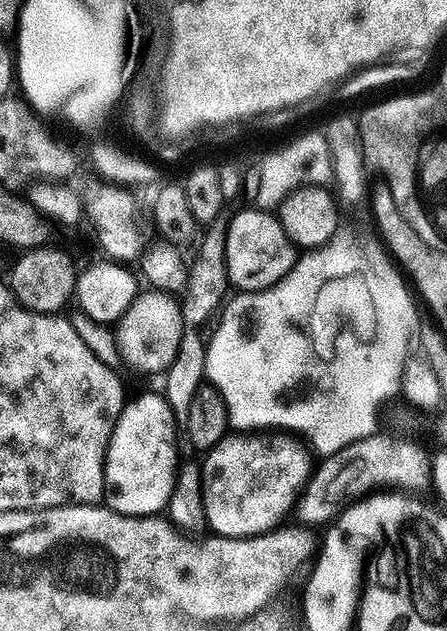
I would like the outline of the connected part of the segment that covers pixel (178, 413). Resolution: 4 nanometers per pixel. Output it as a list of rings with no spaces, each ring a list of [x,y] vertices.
[[[217,232],[209,233],[201,242],[199,250],[193,260],[189,262],[186,282],[179,303],[182,312],[183,334],[180,346],[175,354],[173,362],[165,371],[165,389],[163,395],[174,412],[175,423],[178,427],[186,427],[189,418],[189,405],[192,396],[196,393],[199,385],[204,381],[204,358],[206,356],[206,343],[204,337],[196,331],[207,318],[220,307],[224,299],[225,290],[228,291],[229,281],[227,278],[227,259],[225,258],[224,246],[225,234]]]

